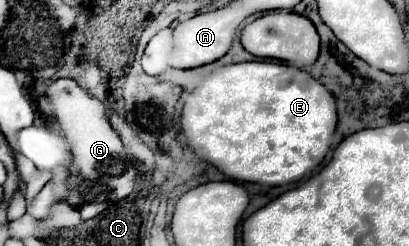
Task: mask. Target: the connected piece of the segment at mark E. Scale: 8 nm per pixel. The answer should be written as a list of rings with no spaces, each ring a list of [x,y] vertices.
[[[279,62],[225,64],[207,74],[185,98],[181,132],[199,160],[205,160],[229,180],[261,186],[285,186],[309,176],[325,158],[337,126],[337,106],[331,92],[305,70]]]

